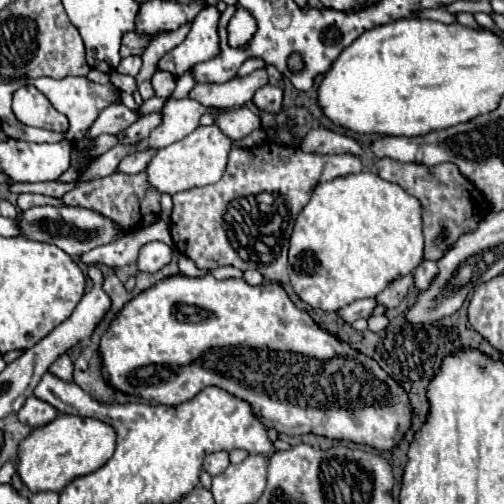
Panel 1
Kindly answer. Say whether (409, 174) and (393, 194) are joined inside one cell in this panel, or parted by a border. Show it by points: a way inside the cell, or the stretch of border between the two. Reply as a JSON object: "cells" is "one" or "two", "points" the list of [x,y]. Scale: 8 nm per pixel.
{"cells":"two","points":[[375,170],[380,175],[380,178],[394,184],[399,184],[410,196],[420,200],[423,210],[423,261]]}

